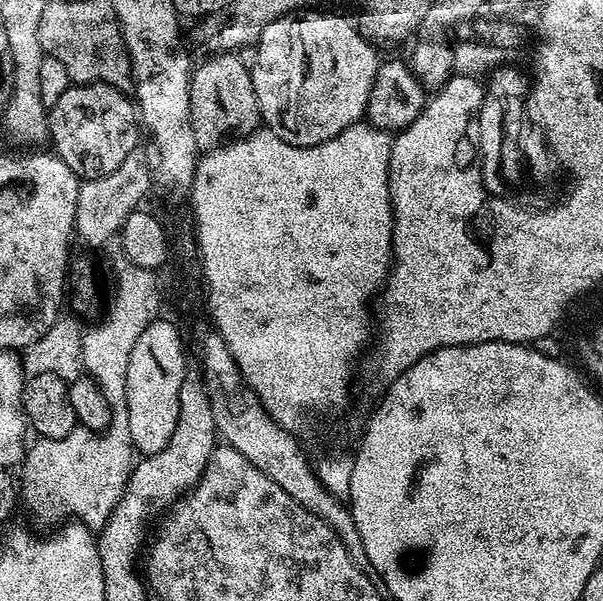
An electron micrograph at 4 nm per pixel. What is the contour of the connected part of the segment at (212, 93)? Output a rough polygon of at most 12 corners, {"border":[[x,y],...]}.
{"border":[[215,53],[191,73],[203,153],[261,127],[251,73]]}

